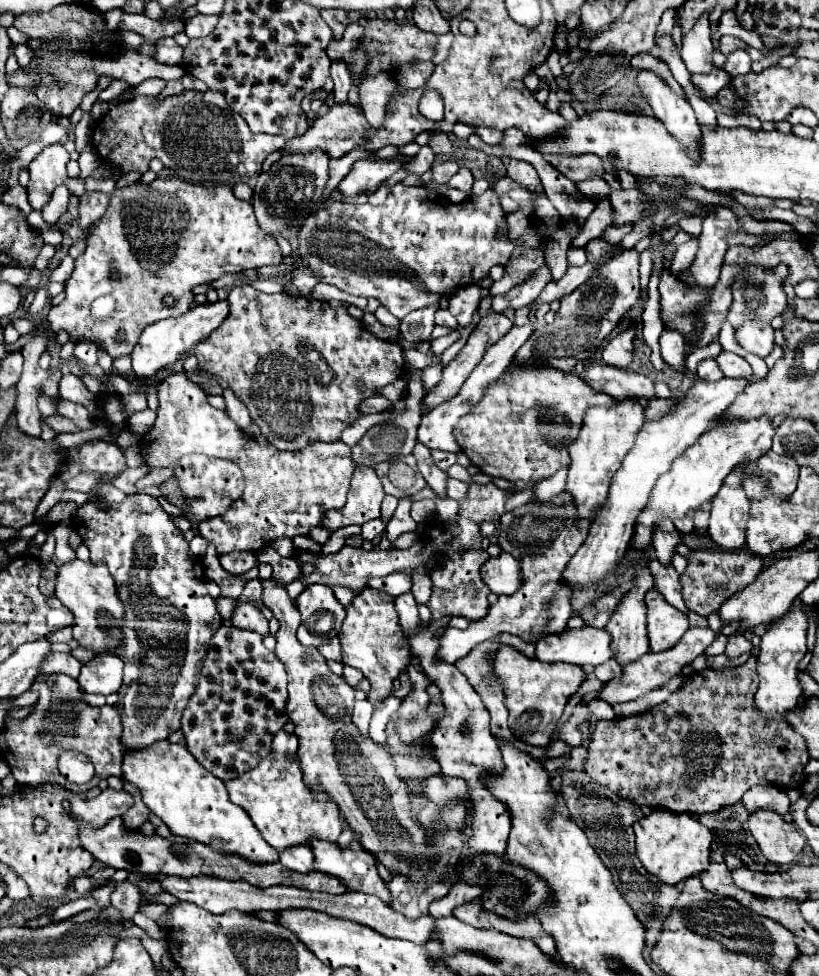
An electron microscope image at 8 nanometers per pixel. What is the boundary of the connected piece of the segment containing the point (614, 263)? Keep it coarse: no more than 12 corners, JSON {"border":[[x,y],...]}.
{"border":[[625,250],[561,300],[511,366],[573,372],[639,300]]}

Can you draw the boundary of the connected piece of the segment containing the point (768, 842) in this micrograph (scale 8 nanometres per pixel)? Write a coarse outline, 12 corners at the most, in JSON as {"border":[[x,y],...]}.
{"border":[[773,810],[753,812],[749,830],[763,856],[797,852],[797,828]]}

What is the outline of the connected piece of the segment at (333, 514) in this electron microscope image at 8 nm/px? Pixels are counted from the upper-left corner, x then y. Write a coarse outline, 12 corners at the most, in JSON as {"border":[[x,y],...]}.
{"border":[[357,466],[347,504],[329,510],[325,530],[379,518],[383,484],[371,466]]}

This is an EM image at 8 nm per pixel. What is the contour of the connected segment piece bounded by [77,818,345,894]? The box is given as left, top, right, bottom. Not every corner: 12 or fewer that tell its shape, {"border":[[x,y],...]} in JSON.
{"border":[[119,818],[79,822],[79,840],[111,868],[169,876],[245,880],[343,894],[323,872],[171,836],[131,834]]}

